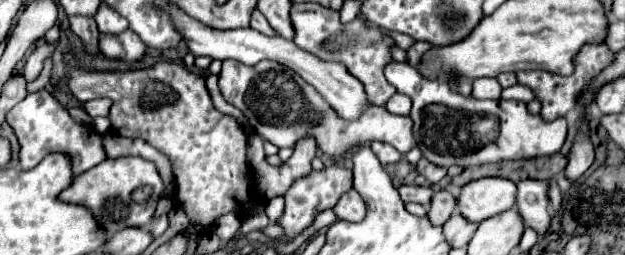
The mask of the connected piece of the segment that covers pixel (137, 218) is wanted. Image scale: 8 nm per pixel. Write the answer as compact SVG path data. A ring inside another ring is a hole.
M115 158L75 176L71 186L61 194L61 200L87 206L101 226L109 234L115 234L125 226L147 226L157 210L163 190L163 180L153 162L145 158Z

